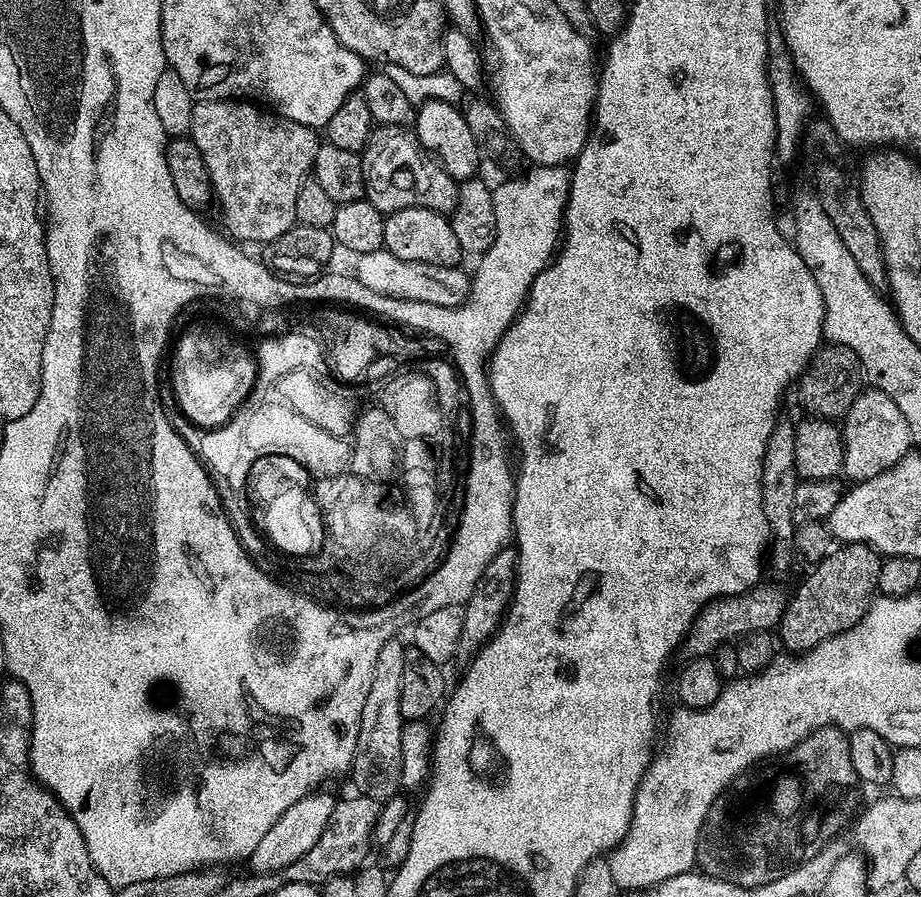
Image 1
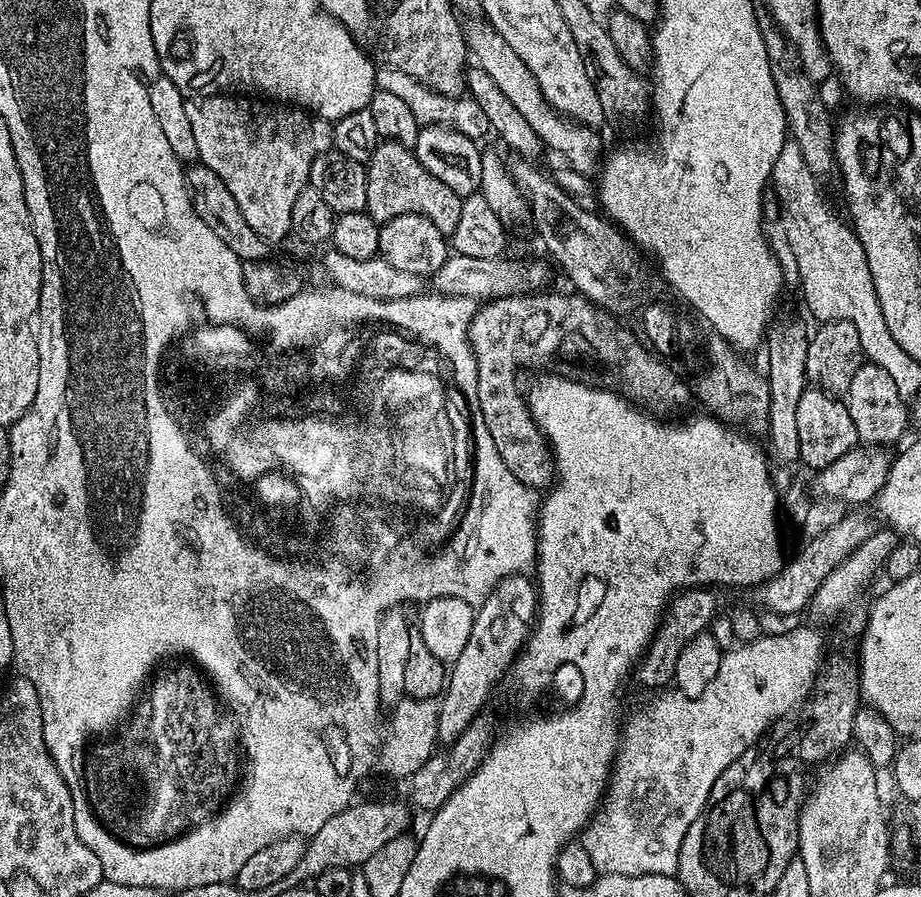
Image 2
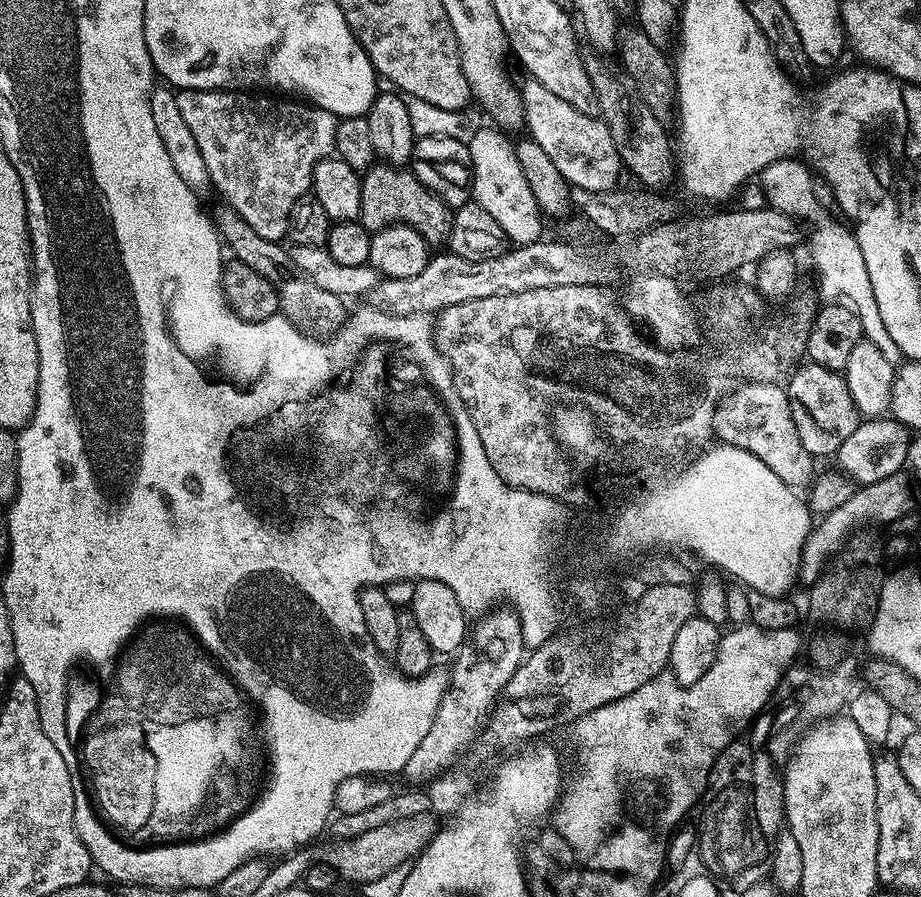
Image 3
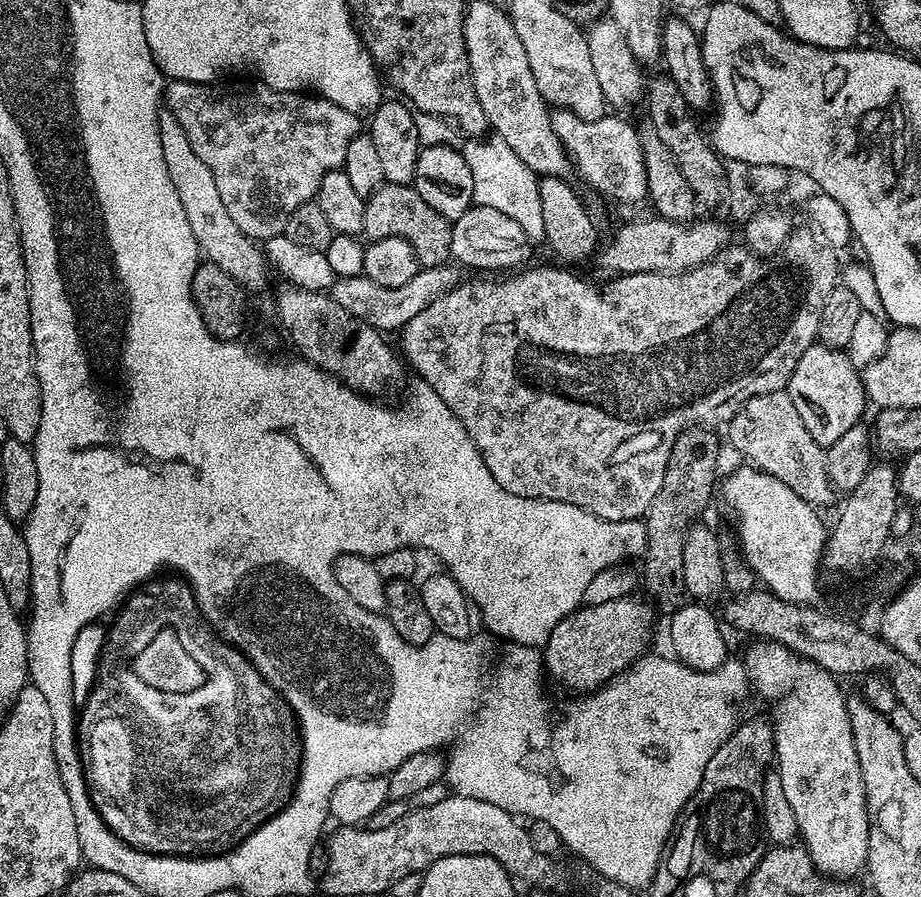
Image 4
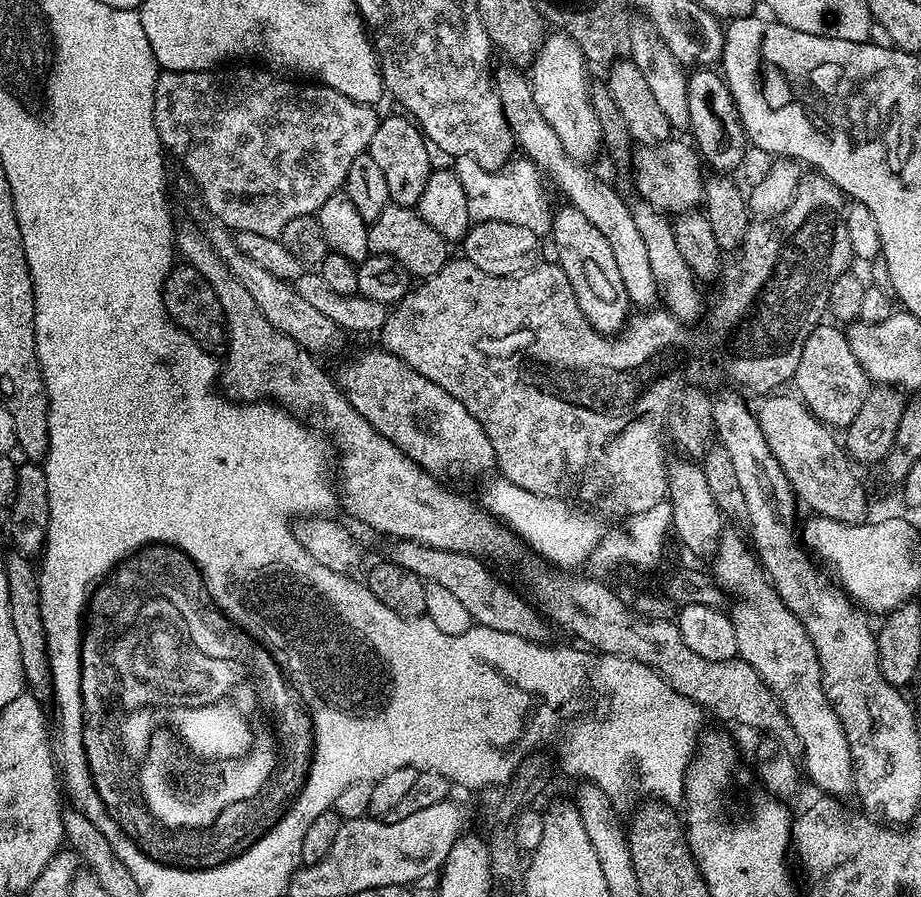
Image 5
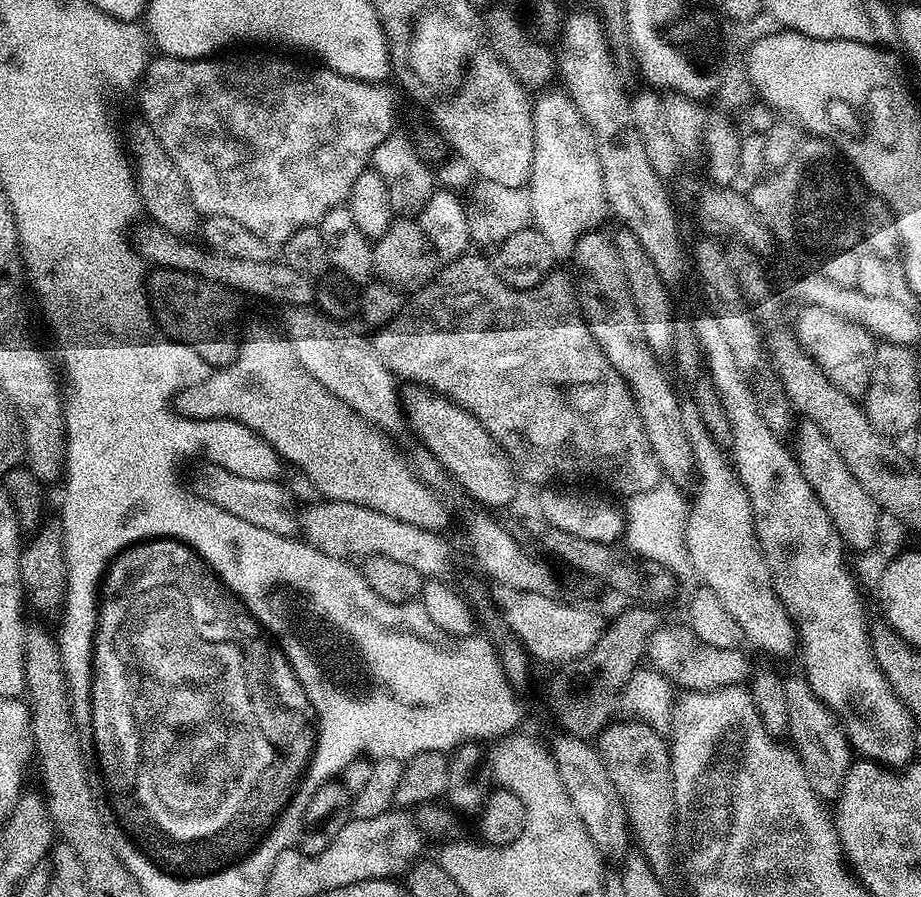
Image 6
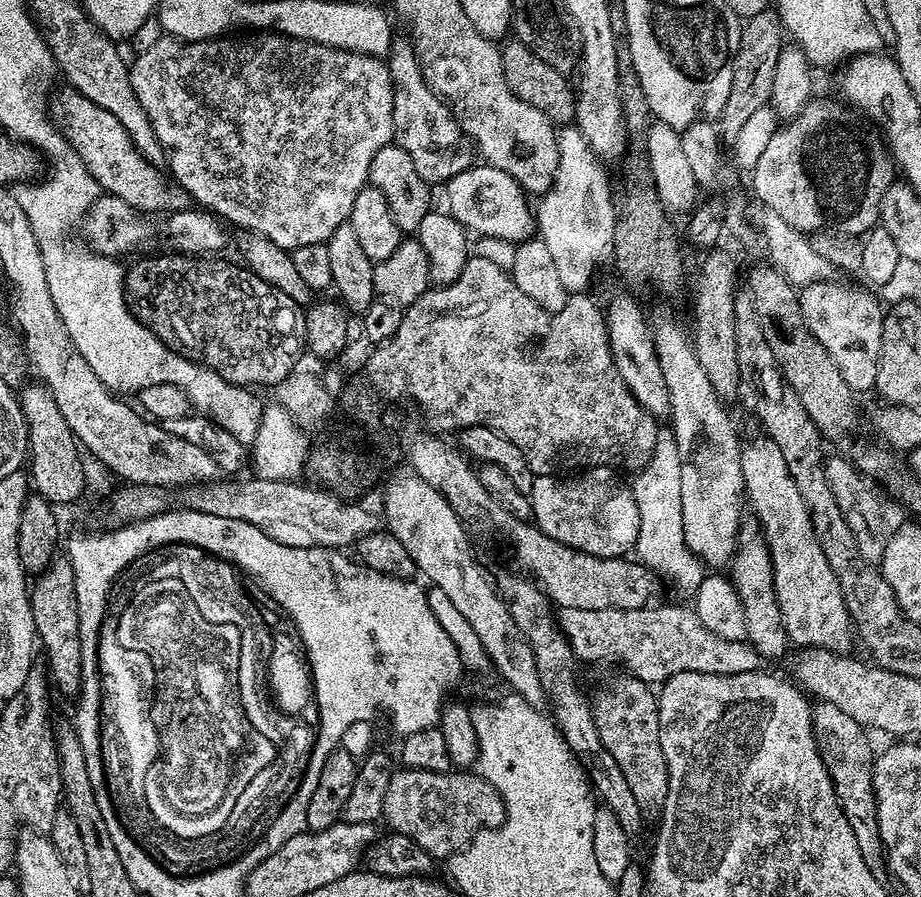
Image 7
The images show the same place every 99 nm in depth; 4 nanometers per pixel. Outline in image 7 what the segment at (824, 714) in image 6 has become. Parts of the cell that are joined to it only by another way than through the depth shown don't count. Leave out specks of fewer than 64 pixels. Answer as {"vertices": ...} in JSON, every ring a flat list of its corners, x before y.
{"vertices":[[825,700,812,704,812,729,822,762,830,774,836,796,840,799,840,809,846,814,846,822,850,822,850,830,854,830,854,838,858,838,858,850,862,850,866,866,870,866,876,876,883,877,886,872,886,857,876,817,876,791,872,789,874,751,872,752,872,744,868,741,869,729,854,722,850,714,838,710,834,702]]}

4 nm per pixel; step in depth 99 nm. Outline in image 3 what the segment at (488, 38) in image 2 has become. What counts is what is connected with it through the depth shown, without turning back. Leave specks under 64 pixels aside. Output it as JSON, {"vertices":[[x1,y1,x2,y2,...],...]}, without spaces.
{"vertices":[[528,78,522,84,524,97,524,120,530,139,546,152,547,157,558,166,572,188,590,191,613,191,620,180,622,163,614,138,599,115,587,116,582,110,574,110,566,98,546,90,542,82]]}

